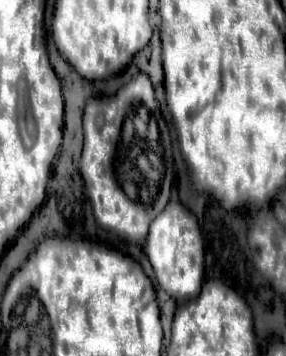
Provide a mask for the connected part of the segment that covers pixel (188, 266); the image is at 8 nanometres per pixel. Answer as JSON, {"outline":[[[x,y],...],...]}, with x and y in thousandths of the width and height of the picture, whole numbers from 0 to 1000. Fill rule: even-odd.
{"outline":[[[594,567],[524,629],[524,657],[503,697],[559,809],[608,843],[678,837],[699,820],[713,775],[713,680],[685,607],[629,567]]]}

